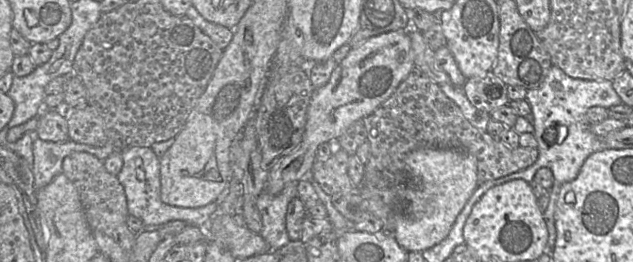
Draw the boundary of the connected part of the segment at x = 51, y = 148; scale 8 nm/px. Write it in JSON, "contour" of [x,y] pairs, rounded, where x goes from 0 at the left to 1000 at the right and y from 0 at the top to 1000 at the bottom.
{"contour":[[[58,527],[52,542],[54,622],[51,653],[58,725],[77,702],[90,668],[100,656],[98,622],[104,595],[115,580],[139,580],[164,615],[183,573],[180,550],[171,538],[164,557],[148,561],[107,531],[101,542],[77,542]]]}

